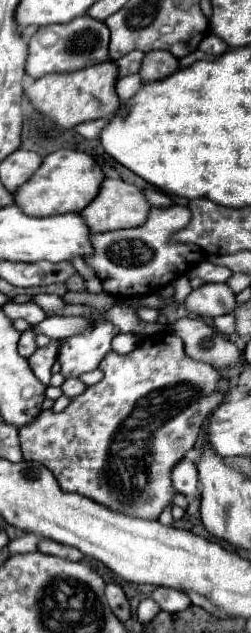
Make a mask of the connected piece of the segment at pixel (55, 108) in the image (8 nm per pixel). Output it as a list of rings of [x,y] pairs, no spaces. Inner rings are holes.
[[[104,61],[70,73],[48,73],[46,77],[36,79],[26,89],[26,97],[30,99],[34,109],[56,121],[60,129],[72,129],[74,125],[90,119],[110,117],[110,113],[120,107],[120,99],[116,95],[116,81],[118,65],[114,61]]]

